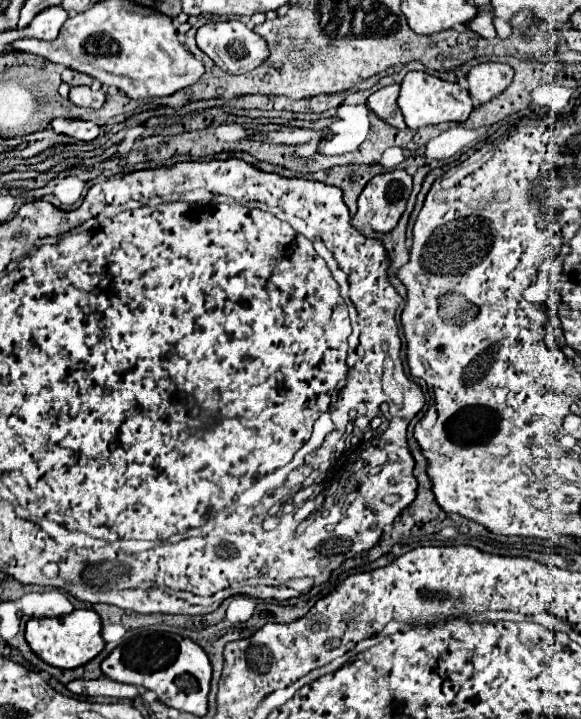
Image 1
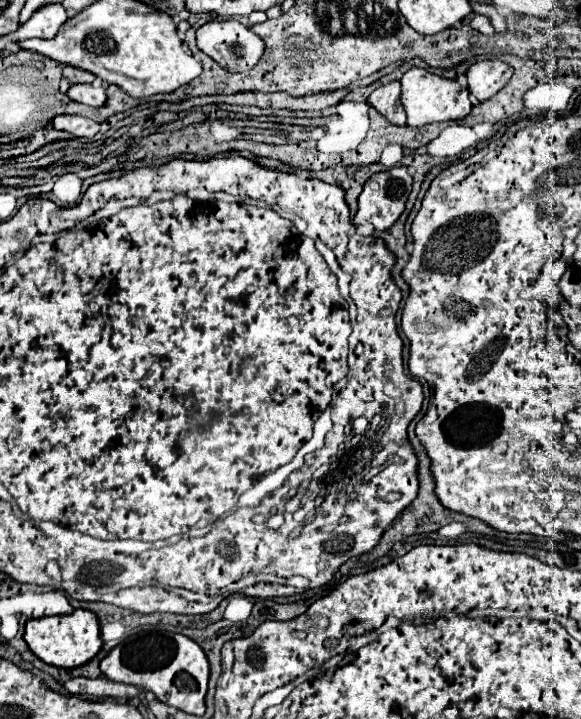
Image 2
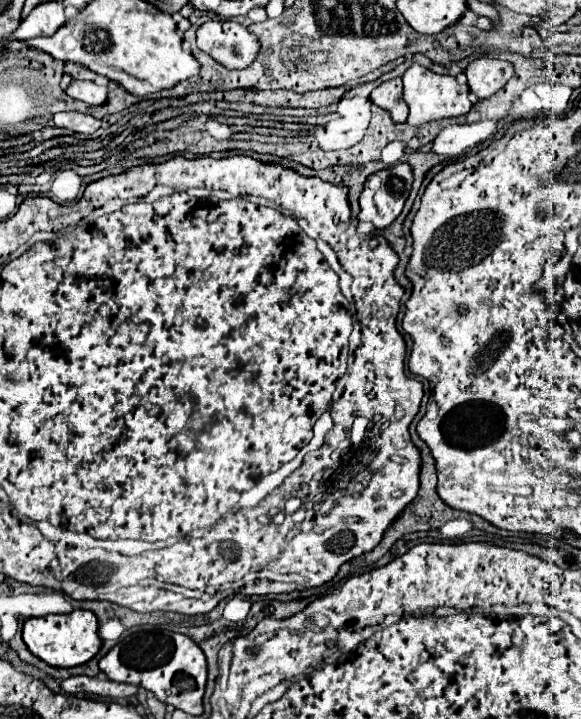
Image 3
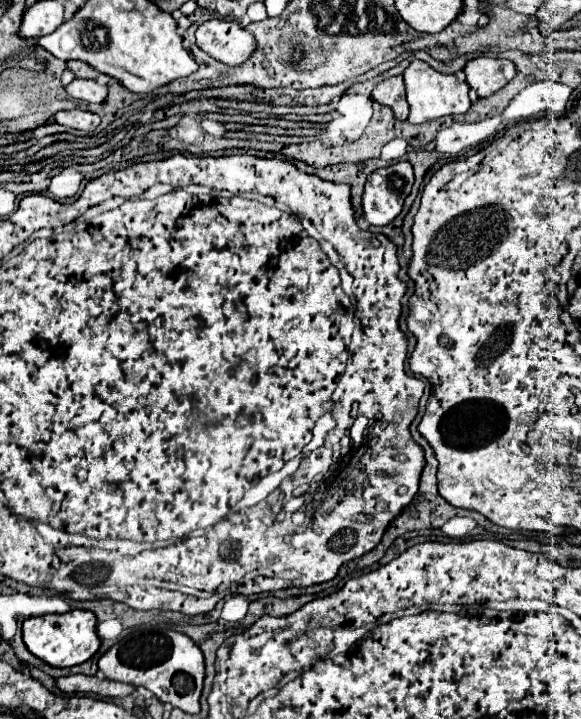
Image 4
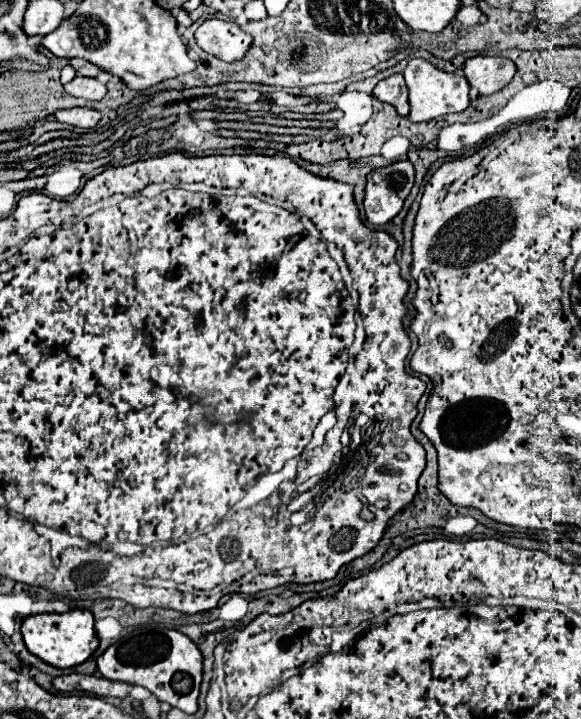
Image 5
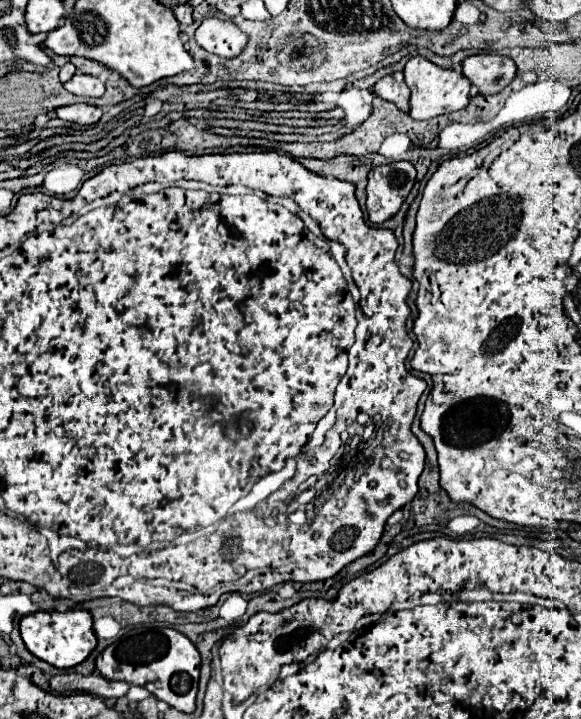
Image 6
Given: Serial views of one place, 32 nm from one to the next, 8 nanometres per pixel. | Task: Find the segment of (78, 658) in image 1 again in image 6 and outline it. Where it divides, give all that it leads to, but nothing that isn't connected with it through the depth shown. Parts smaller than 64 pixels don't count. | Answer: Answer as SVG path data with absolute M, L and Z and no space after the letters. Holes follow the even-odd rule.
M68 610L68 612L36 612L24 616L20 622L20 634L26 648L40 660L56 668L72 668L84 662L96 648L98 640L92 628L92 616L88 610Z

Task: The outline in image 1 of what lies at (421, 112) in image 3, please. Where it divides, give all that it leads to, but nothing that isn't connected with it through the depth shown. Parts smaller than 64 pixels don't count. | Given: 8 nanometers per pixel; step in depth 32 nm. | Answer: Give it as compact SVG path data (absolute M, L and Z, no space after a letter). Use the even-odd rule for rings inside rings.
M408 72L400 86L398 108L402 110L406 126L412 130L420 130L424 126L442 124L442 122L466 122L470 112L474 110L474 104L468 90L460 88L460 84L444 82L426 72Z

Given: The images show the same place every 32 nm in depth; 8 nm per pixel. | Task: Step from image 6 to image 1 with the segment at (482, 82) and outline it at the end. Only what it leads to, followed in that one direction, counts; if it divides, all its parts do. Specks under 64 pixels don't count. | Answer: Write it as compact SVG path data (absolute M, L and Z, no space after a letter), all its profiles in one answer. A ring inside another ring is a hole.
M484 62L474 66L468 72L468 84L470 84L470 96L476 98L480 104L486 104L500 96L514 78L514 72L508 64L500 62Z

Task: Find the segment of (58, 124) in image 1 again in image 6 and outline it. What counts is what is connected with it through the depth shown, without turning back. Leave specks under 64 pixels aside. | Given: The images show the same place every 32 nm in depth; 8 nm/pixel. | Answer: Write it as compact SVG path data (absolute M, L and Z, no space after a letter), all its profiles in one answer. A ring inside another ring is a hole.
M74 104L74 106L58 108L56 116L60 120L66 120L66 122L72 122L78 126L92 126L100 120L102 110L96 106L90 106L90 104Z

